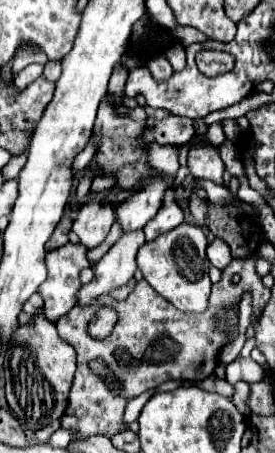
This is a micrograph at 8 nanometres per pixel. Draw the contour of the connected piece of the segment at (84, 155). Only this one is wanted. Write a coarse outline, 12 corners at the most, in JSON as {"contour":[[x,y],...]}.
{"contour":[[89,143],[73,159],[73,177],[83,173],[95,155],[95,145]]}

